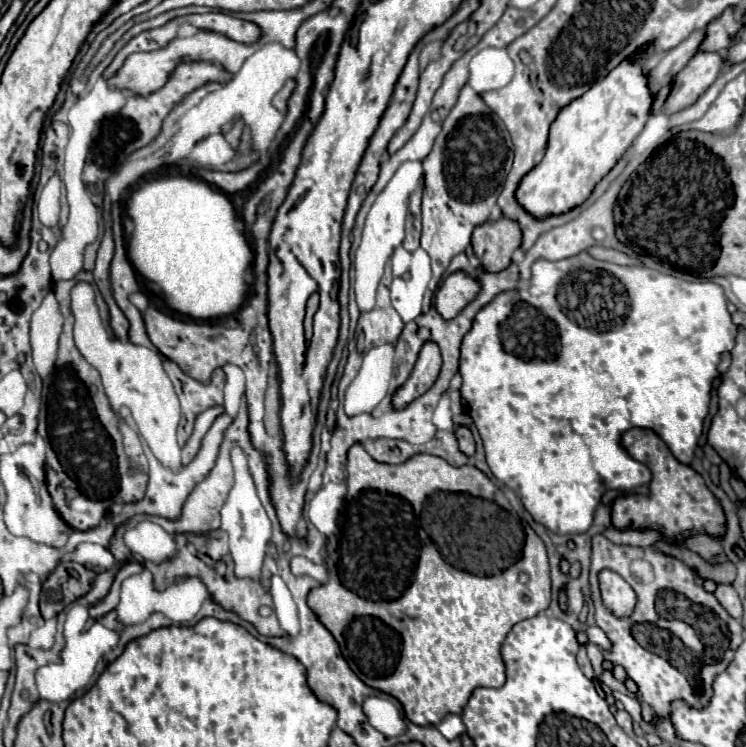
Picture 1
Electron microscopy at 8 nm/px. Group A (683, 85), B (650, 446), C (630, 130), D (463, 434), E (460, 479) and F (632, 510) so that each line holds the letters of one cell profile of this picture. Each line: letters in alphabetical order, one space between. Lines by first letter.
A
B F
C
D
E

